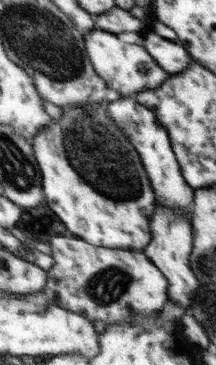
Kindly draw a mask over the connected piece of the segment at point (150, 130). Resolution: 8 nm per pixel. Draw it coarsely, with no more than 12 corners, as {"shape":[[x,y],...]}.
{"shape":[[135,98],[108,103],[159,205],[185,212],[192,186],[167,130]]}

